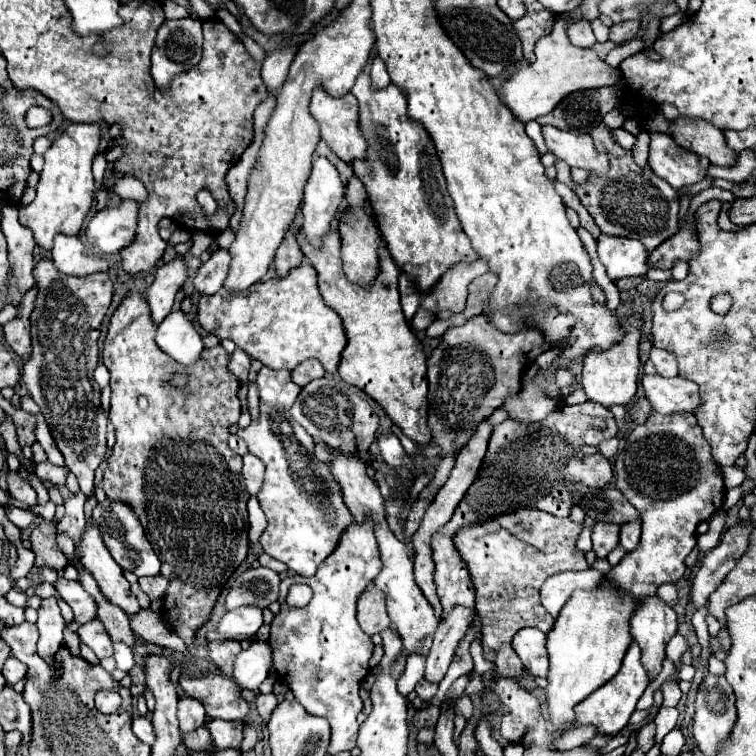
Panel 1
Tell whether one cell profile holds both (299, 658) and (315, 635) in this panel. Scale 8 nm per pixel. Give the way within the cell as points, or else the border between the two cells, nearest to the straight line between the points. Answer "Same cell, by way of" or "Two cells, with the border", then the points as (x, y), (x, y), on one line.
Same cell, by way of (307, 647)

